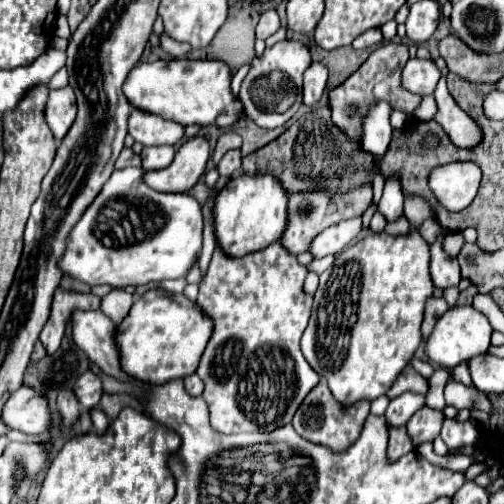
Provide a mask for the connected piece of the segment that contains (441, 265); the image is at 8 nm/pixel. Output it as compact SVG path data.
M443 234L437 236L437 240L431 244L431 278L437 288L449 288L457 286L461 280L461 268L455 258L449 258L449 254L443 250Z

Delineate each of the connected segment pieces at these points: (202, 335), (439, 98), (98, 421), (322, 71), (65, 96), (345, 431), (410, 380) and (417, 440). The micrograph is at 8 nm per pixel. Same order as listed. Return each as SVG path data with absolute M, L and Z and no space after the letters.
M151 288L137 298L129 314L125 316L125 322L117 326L117 332L113 338L119 348L119 362L123 372L141 382L159 386L173 378L185 378L197 370L199 358L211 338L211 332L213 332L213 322L203 314L203 310L197 304L189 302L183 294L169 294L163 288Z
M445 78L439 80L439 86L435 90L435 102L437 102L437 114L433 116L433 120L443 126L449 140L457 148L471 150L483 142L483 128L457 106L457 102L447 90Z
M93 408L93 410L91 410L91 418L93 418L93 426L95 426L95 430L97 430L99 434L103 434L105 428L109 426L109 418L105 416L105 412L99 410L99 408Z
M311 62L311 66L305 72L305 82L303 82L303 104L317 104L325 90L327 82L327 68L321 62Z
M65 86L61 90L51 90L49 100L47 100L45 120L47 120L53 136L57 138L57 142L65 138L71 124L75 122L75 116L77 116L77 104L75 104L73 88Z
M321 378L319 384L307 394L303 404L295 412L293 428L301 438L305 438L313 444L323 444L323 446L329 446L331 450L345 450L349 444L353 444L357 434L361 432L361 426L363 426L367 414L369 414L369 400L359 400L351 406L341 406L333 398L325 378Z
M407 366L407 368L395 378L395 382L391 384L391 388L387 390L387 396L389 396L389 398L397 398L399 394L409 392L409 390L419 392L419 394L423 394L423 396L425 396L427 390L429 390L427 380L425 380L419 372L415 372L411 366Z
M423 406L421 410L417 410L413 418L407 422L407 430L409 430L409 436L413 438L413 444L419 446L421 442L427 442L427 440L433 442L441 432L443 420L445 416L441 410L435 410L429 406Z

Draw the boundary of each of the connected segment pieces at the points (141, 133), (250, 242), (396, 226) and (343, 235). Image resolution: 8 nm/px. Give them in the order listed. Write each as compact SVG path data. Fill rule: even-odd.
M135 108L129 116L129 134L143 146L173 146L183 138L185 126Z
M241 174L227 182L227 186L215 196L213 202L213 226L215 226L215 240L219 248L233 258L241 258L245 254L253 254L277 242L281 238L281 230L285 228L285 214L287 214L287 194L277 186L275 178L269 174Z
M401 216L401 218L397 218L397 222L387 224L384 231L389 232L389 234L393 236L407 234L407 232L409 232L409 222L407 222L405 216Z
M349 218L343 220L335 226L329 226L327 230L323 230L311 244L311 254L315 254L315 258L323 258L327 254L337 254L341 252L351 240L355 240L361 232L361 218Z

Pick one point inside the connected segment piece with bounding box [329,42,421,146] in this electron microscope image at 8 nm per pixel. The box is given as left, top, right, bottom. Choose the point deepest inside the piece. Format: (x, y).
(379, 78)

